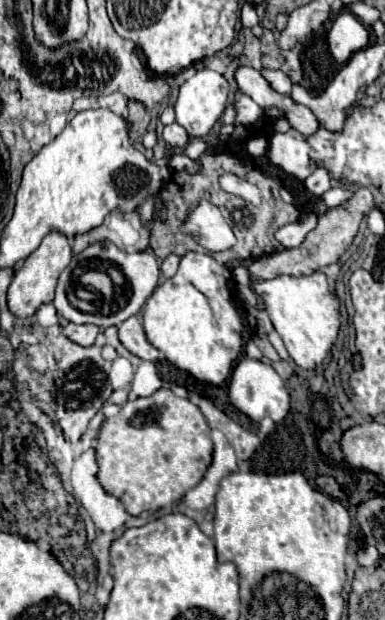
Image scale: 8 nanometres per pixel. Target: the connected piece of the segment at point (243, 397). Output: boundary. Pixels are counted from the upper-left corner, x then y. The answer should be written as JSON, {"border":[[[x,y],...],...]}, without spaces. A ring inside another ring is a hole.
{"border":[[[240,359],[238,365],[232,371],[230,387],[228,387],[230,401],[238,411],[248,415],[254,423],[260,423],[264,417],[270,417],[272,421],[280,423],[288,409],[290,409],[290,395],[284,385],[284,381],[278,377],[278,373],[272,369],[272,365],[266,365],[264,361],[254,361],[254,359]]]}

